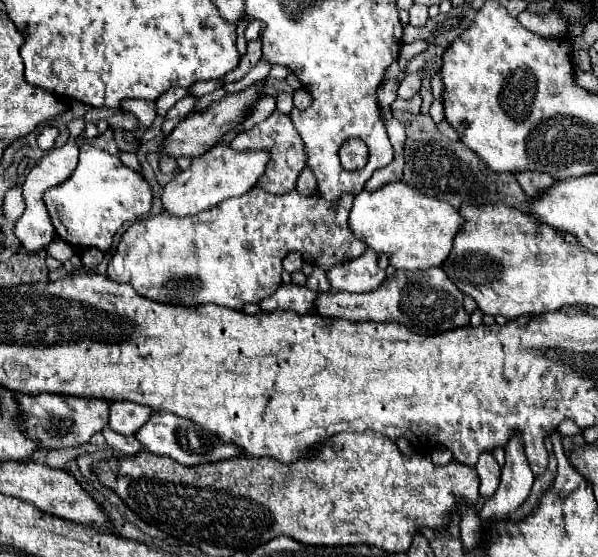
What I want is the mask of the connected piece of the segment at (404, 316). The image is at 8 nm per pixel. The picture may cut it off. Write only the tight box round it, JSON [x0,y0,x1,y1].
[315,268,469,336]

